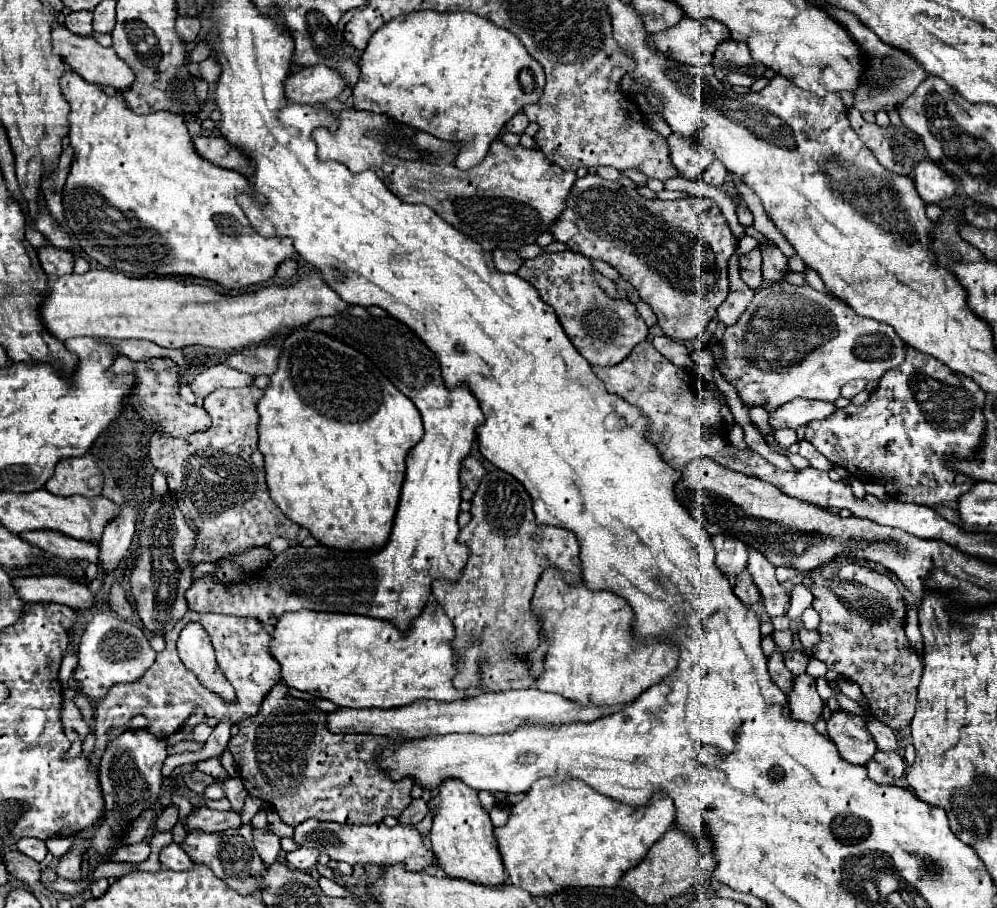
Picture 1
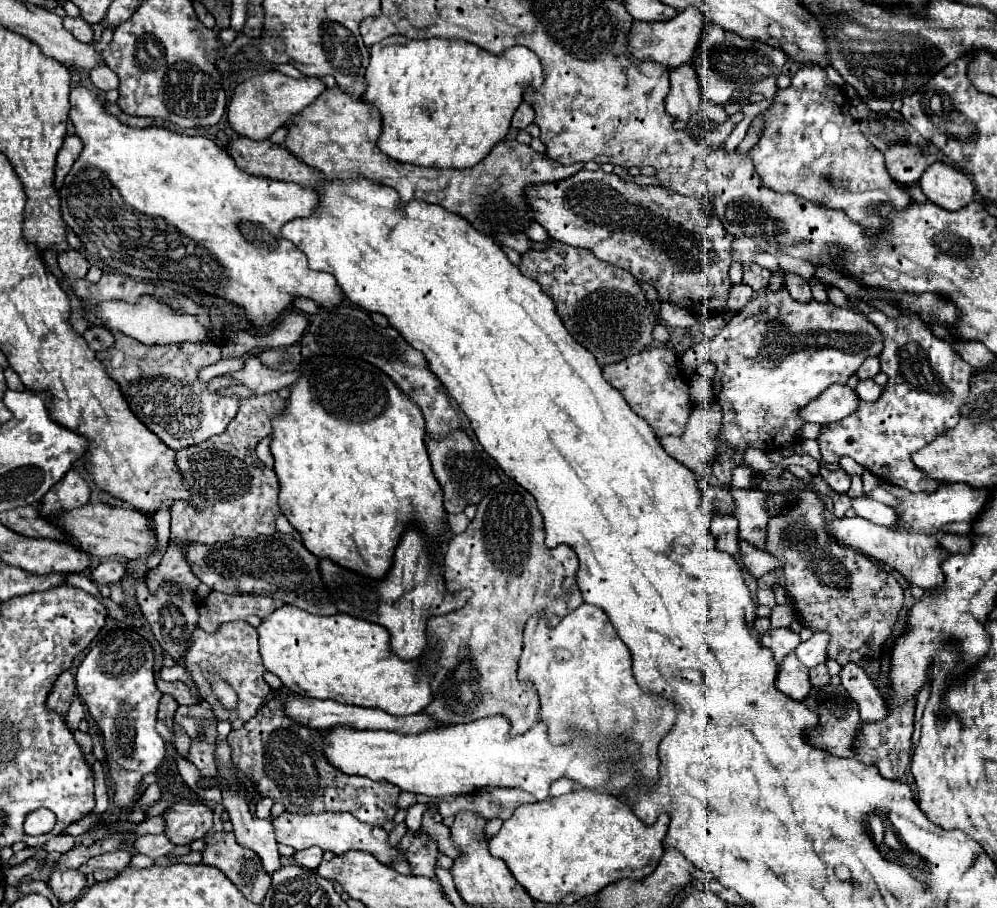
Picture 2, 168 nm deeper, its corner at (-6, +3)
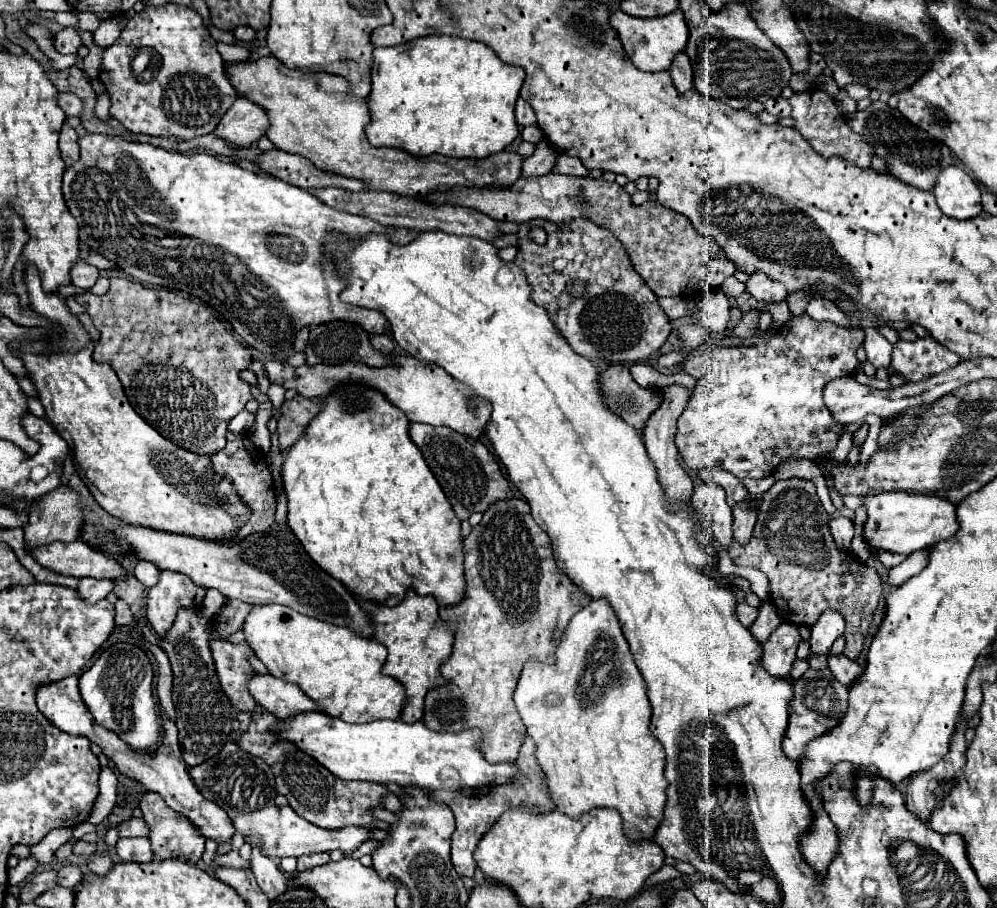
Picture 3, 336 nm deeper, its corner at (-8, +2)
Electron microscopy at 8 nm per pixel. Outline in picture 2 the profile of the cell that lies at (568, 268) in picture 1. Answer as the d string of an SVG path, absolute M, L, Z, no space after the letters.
M549 240L547 250L525 252L519 270L543 286L543 292L553 298L565 328L601 366L621 362L653 342L651 332L659 320L637 286L637 280L627 270L595 258L585 248L573 248L557 240Z

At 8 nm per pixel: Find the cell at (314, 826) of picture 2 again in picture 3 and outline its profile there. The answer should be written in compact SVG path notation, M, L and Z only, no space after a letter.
M237 741L225 743L225 747L201 765L189 767L189 777L199 787L205 799L217 803L227 811L235 829L245 837L247 843L259 845L263 855L267 857L299 857L305 853L323 853L323 851L343 851L345 855L355 851L363 841L367 841L369 831L363 827L343 827L337 831L321 829L313 823L307 823L299 817L291 807L275 805L275 775L271 767L261 761L261 757L253 757L237 747Z

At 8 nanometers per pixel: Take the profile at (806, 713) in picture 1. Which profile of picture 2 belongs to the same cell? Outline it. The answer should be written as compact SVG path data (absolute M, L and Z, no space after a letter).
M795 654L783 660L783 666L779 668L777 674L777 688L789 698L795 698L797 702L805 702L809 698L811 692L809 668L805 668Z

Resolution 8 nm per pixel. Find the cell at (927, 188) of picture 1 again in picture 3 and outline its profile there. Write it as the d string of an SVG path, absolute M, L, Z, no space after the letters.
M947 167L933 189L941 211L957 221L973 219L981 215L981 189L973 177L961 167Z

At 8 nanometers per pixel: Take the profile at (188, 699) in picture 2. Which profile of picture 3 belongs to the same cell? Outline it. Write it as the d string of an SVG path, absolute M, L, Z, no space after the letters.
M181 609L177 619L163 641L163 649L169 655L173 667L173 705L177 713L179 727L179 745L181 755L187 765L199 765L205 759L217 755L221 747L227 743L231 733L231 723L235 717L235 709L229 697L223 693L217 671L213 667L213 657L209 651L209 631L211 623L195 609Z

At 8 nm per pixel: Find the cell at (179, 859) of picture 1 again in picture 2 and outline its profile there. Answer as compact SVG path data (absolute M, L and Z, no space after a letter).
M159 834L159 836L139 836L135 842L133 842L135 850L145 854L145 856L151 856L151 858L159 858L159 856L167 856L171 854L177 844L171 842L165 834Z

